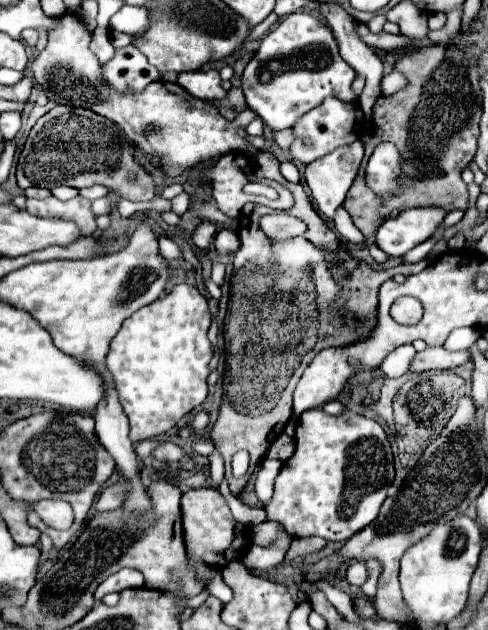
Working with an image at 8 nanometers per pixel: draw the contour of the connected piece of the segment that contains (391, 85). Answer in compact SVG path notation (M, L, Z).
M393 70L391 74L385 74L383 76L383 80L381 80L381 92L385 94L385 96L391 96L391 94L395 94L395 92L399 92L401 88L405 88L405 76L401 74L401 72L397 72L397 70Z

